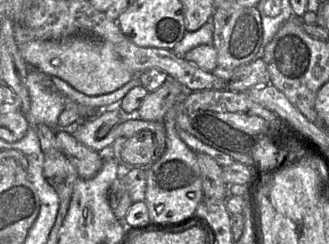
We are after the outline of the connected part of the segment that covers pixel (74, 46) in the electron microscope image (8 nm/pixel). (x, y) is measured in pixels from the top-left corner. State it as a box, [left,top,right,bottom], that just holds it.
[18,35,137,96]

